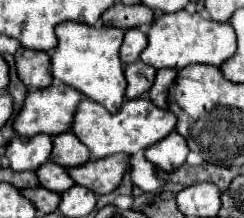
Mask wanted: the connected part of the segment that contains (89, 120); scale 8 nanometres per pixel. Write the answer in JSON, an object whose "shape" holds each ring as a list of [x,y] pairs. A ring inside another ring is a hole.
{"shape":[[[142,95],[138,99],[126,101],[116,113],[110,113],[108,109],[100,107],[100,103],[92,103],[92,99],[82,99],[72,119],[70,133],[74,133],[88,147],[92,159],[102,159],[116,153],[132,155],[136,151],[144,151],[150,145],[164,139],[170,131],[174,131],[174,127],[176,127],[176,117],[172,115],[172,111],[158,109],[148,99],[148,95]]]}

